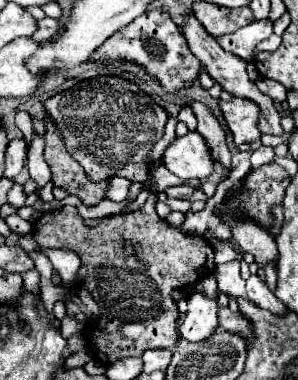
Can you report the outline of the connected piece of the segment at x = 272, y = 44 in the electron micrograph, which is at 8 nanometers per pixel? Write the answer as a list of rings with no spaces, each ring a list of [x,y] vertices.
[[[276,34],[271,35],[269,39],[265,40],[265,42],[259,43],[259,45],[255,48],[253,55],[248,60],[248,62],[254,62],[256,55],[261,51],[275,51],[281,44],[282,38]]]

